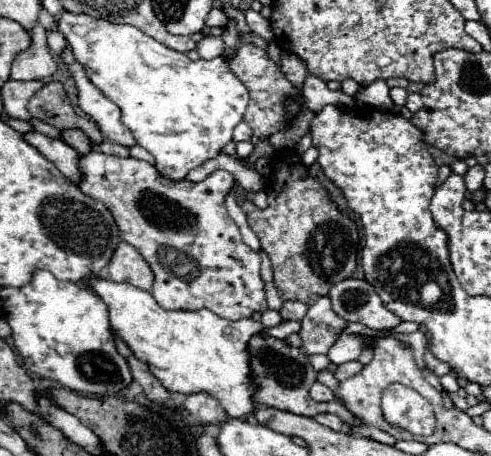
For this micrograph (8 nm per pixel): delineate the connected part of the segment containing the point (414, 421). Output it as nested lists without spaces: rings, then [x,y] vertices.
[[[389,384],[383,392],[381,406],[385,420],[395,426],[421,436],[431,436],[435,432],[433,406],[409,386]]]

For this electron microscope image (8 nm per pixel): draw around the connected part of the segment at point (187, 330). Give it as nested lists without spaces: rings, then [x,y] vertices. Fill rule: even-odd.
[[[85,278],[83,280],[107,306],[109,306],[109,320],[113,332],[117,332],[131,348],[131,352],[149,366],[149,370],[161,380],[161,384],[175,394],[197,394],[197,392],[207,392],[213,398],[217,398],[223,406],[223,410],[237,420],[245,420],[247,416],[253,416],[257,410],[257,404],[253,396],[259,392],[259,386],[255,378],[251,376],[251,354],[247,354],[247,342],[251,336],[266,331],[270,336],[279,339],[285,339],[292,333],[299,333],[301,322],[299,321],[282,321],[276,327],[263,328],[259,320],[245,318],[245,320],[225,320],[213,314],[211,310],[197,310],[197,312],[185,312],[185,310],[165,310],[161,308],[155,298],[139,290],[131,284],[125,282],[113,282],[113,280],[103,280],[103,278]]]

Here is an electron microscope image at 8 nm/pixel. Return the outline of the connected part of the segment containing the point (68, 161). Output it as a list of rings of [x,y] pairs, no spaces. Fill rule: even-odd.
[[[35,130],[25,134],[25,140],[31,146],[35,146],[47,160],[51,160],[65,178],[79,186],[79,154],[69,144],[65,144],[63,140],[43,136]]]

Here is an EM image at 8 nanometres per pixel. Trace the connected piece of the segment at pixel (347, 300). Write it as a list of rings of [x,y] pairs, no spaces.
[[[345,278],[331,286],[329,298],[333,310],[347,322],[361,322],[373,330],[391,330],[403,322],[379,302],[379,294],[367,280]]]

